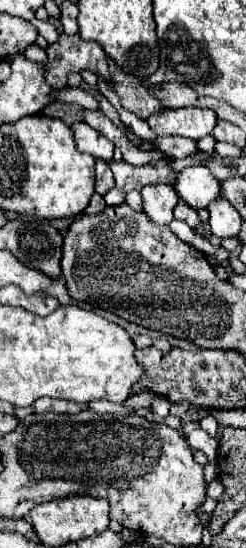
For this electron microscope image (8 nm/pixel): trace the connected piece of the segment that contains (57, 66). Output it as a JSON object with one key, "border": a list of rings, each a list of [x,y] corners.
{"border":[[[62,34],[56,44],[48,46],[46,54],[48,54],[46,82],[52,88],[68,86],[68,74],[80,70],[90,70],[110,84],[108,58],[104,50],[96,42],[82,40],[80,34],[74,36]]]}

